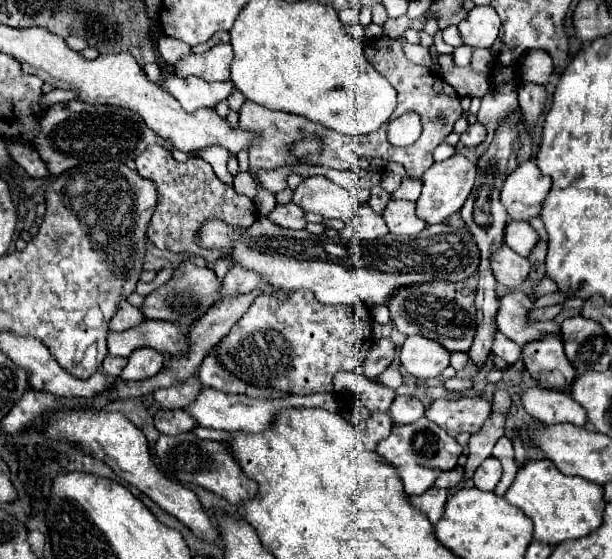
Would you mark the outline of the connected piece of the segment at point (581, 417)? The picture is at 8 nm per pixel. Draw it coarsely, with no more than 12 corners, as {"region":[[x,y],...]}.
{"region":[[540,386],[522,392],[524,410],[544,422],[586,424],[566,392]]}

